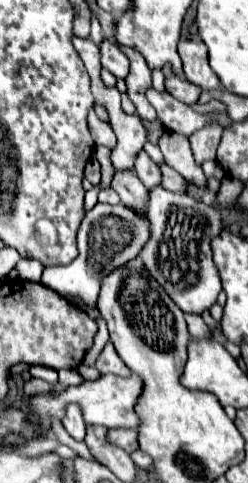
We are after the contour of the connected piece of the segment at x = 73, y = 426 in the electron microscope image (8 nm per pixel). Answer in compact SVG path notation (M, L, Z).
M68 406L68 412L66 412L66 416L64 416L64 420L62 420L62 424L64 424L64 428L66 428L66 432L74 438L74 440L84 440L84 436L86 436L86 424L84 424L84 420L82 420L82 414L80 414L80 408L78 406Z

